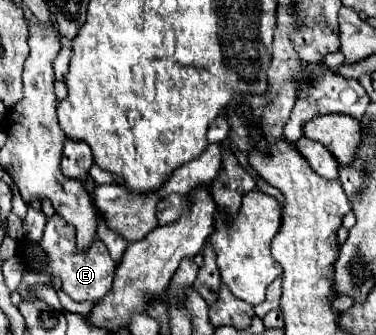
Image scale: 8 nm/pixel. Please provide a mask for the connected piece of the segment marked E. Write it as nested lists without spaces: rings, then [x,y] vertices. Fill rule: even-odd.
[[[53,214],[51,218],[47,218],[47,224],[45,224],[45,232],[43,232],[43,238],[37,242],[37,246],[47,254],[47,268],[45,270],[31,270],[27,268],[25,270],[25,276],[17,288],[17,292],[21,294],[23,300],[37,300],[37,296],[33,294],[33,290],[37,286],[51,286],[53,290],[63,290],[69,298],[73,298],[75,302],[85,302],[85,300],[101,300],[109,286],[113,284],[113,270],[115,270],[115,262],[111,260],[109,252],[107,252],[107,246],[95,238],[93,246],[87,248],[87,250],[79,250],[77,244],[75,244],[75,230],[73,226],[69,226],[61,214]],[[51,278],[59,278],[61,280],[61,288],[55,288],[53,286],[53,280]]]

